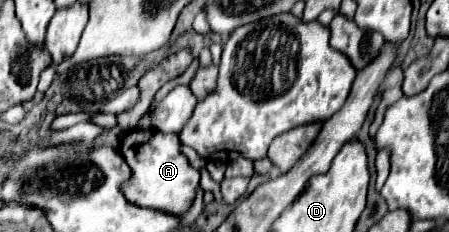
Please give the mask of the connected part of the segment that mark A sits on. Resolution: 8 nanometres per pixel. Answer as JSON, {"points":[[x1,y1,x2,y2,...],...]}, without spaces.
{"points":[[153,128,131,130,121,138,121,156,131,168,131,178,121,184,121,192,131,204,173,216,183,216,191,208,201,176,181,152,177,134,163,134]]}

